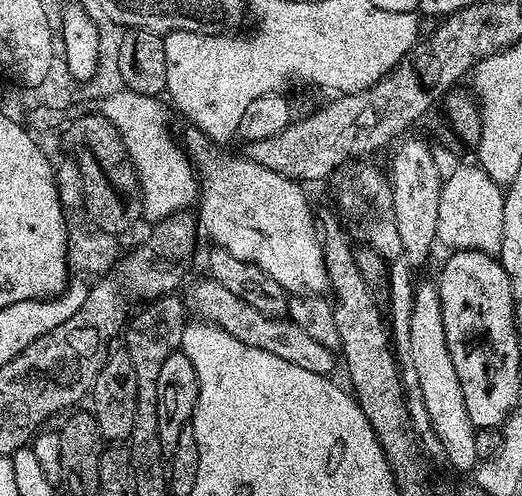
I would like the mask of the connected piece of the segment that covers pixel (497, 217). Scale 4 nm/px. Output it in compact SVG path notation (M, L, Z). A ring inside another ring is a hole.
M478 165L455 167L446 172L441 202L437 204L436 240L451 251L476 251L498 257L505 225L504 194L504 188L492 181Z

